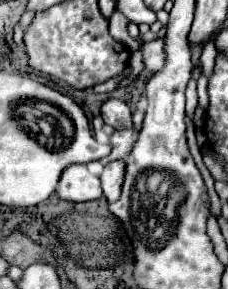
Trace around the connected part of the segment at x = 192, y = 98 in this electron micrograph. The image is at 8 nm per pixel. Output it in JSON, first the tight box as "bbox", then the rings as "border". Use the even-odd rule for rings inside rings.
{"bbox":[185,79,197,117],"border":[[[195,79],[189,81],[189,87],[187,87],[185,95],[187,95],[187,115],[193,117],[193,111],[195,111],[195,107],[197,107],[197,89],[195,89]]]}

